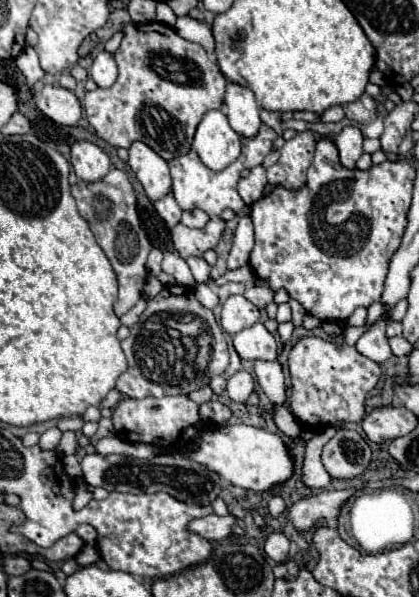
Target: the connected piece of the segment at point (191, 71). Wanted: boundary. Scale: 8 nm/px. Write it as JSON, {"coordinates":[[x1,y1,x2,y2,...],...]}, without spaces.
{"coordinates":[[129,23,123,31,125,37,117,49,119,77,111,87,85,95,87,121,113,147,127,149,139,139,165,161,185,155,201,117,223,105,227,79,199,43,181,39,163,23]]}

